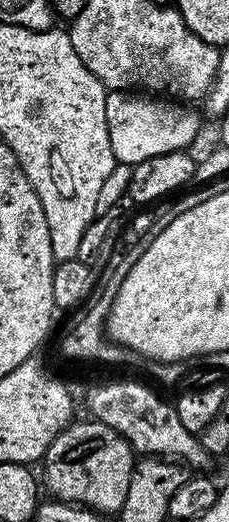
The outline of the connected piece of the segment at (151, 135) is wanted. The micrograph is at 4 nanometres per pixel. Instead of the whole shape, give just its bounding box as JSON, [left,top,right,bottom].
[106,90,200,165]

